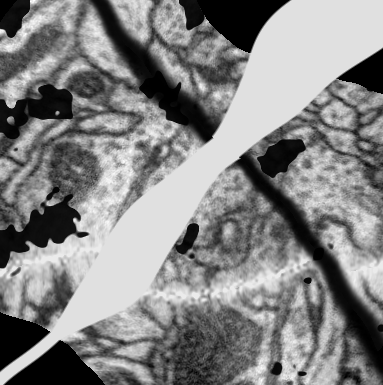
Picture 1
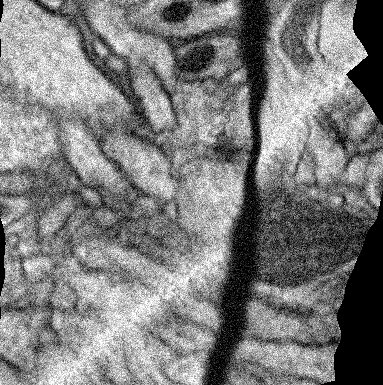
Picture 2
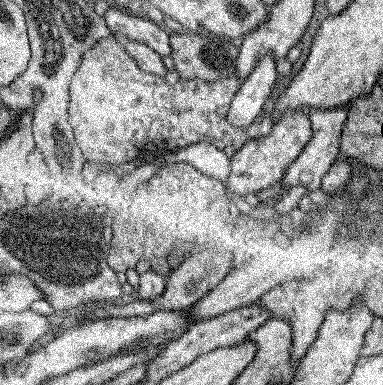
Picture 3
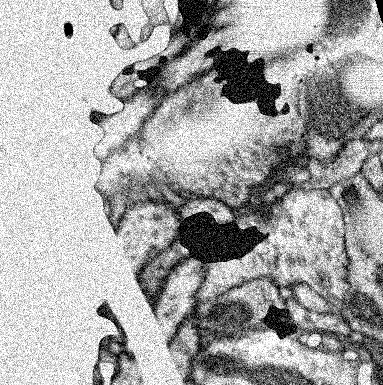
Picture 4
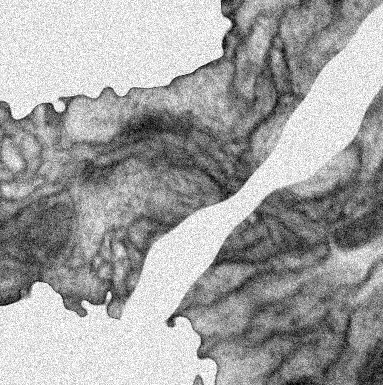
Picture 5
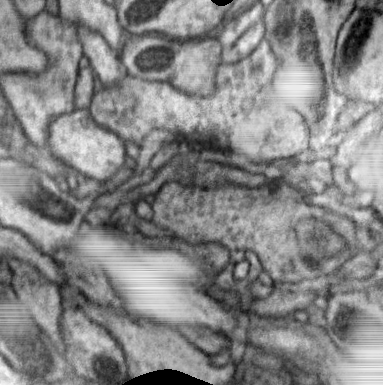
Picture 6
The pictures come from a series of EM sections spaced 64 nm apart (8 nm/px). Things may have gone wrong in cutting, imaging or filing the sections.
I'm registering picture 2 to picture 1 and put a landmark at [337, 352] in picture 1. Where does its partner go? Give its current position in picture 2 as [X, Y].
[260, 366]

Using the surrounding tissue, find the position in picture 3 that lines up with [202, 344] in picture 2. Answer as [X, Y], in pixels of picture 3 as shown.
[211, 335]

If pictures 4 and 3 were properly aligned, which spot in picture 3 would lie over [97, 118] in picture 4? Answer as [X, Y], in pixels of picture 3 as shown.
[277, 288]

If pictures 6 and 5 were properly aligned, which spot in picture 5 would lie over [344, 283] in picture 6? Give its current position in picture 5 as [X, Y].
[24, 272]

